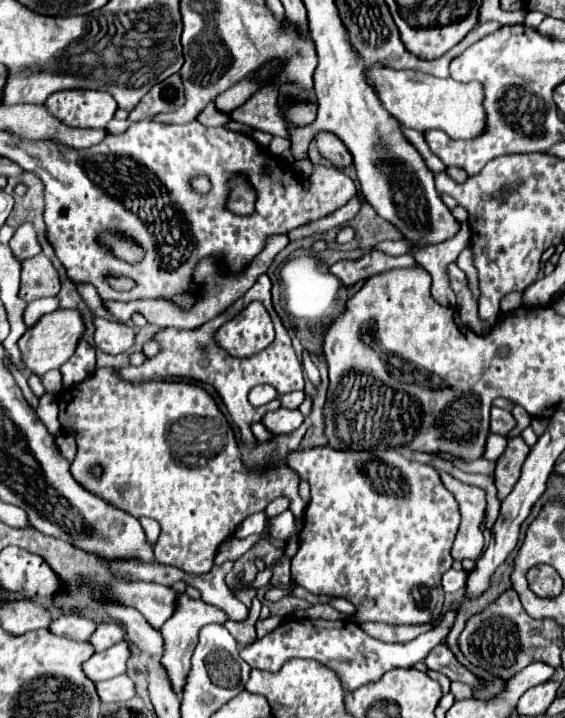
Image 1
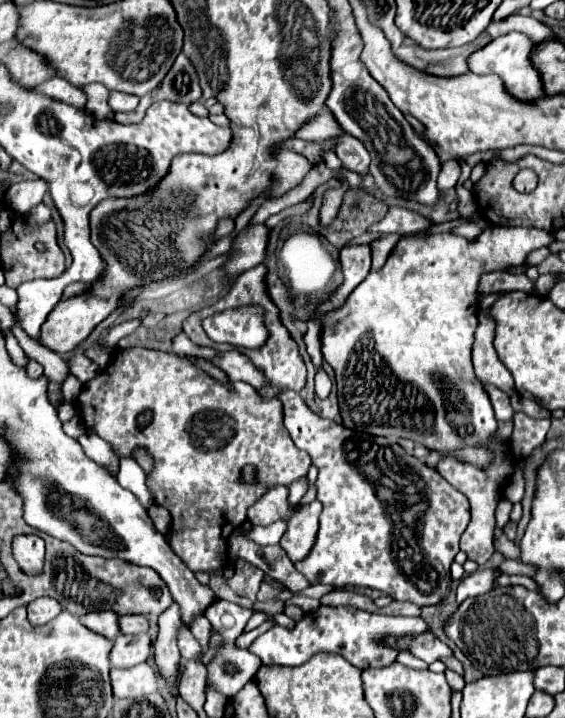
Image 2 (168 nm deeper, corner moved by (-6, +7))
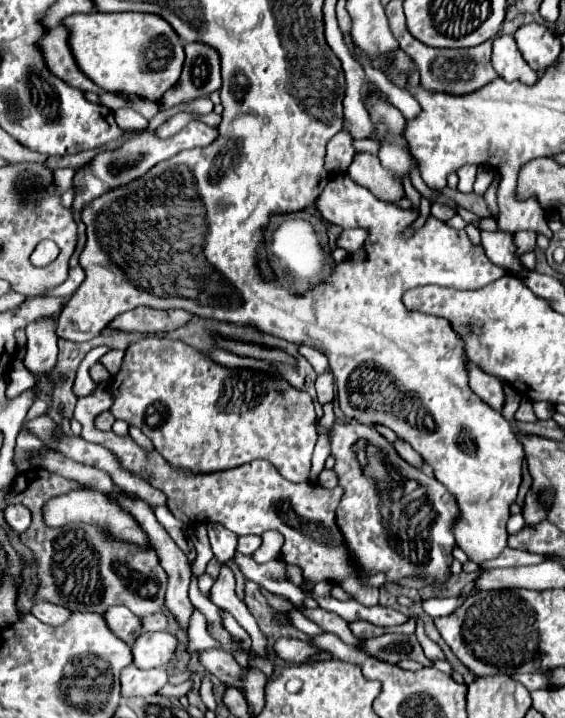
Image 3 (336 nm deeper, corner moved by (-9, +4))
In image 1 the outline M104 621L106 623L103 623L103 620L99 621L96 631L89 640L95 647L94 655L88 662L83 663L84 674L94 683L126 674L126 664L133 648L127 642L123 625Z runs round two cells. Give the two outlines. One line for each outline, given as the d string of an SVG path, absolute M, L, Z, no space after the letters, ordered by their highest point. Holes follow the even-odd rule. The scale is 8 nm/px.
M104 620L99 621L98 627L94 634L92 635L89 642L95 647L95 652L106 651L108 648L116 645L116 643L124 642L126 638L126 630L123 625Z
M124 640L106 651L94 652L88 662L83 663L84 674L94 683L126 674L126 664L132 648L132 645Z

